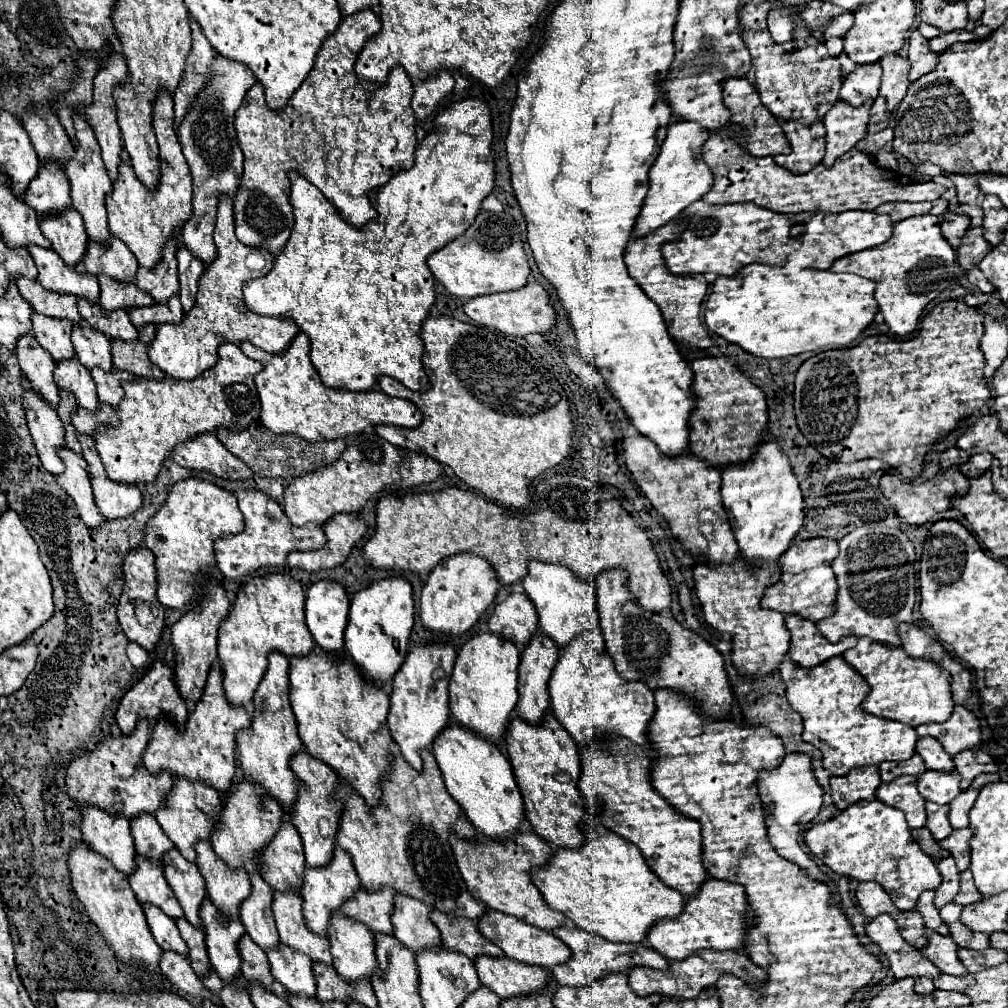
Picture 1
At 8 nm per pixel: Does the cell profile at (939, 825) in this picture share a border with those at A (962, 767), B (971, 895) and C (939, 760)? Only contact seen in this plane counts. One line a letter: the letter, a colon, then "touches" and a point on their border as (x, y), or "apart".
A: apart
B: apart
C: apart

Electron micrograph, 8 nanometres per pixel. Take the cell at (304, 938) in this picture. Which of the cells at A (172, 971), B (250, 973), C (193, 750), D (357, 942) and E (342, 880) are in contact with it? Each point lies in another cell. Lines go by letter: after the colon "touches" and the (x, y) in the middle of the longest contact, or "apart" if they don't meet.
A: apart
B: apart
C: apart
D: touches (329, 949)
E: touches (304, 918)

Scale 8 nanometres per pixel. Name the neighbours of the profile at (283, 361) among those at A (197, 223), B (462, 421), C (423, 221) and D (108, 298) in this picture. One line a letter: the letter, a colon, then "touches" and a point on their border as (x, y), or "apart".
A: apart
B: touches (404, 399)
C: touches (320, 376)
D: apart

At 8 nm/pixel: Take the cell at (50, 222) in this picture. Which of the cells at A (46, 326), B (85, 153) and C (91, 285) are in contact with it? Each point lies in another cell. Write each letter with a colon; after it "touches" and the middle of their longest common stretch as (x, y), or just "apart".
A: apart
B: touches (82, 219)
C: touches (62, 258)

